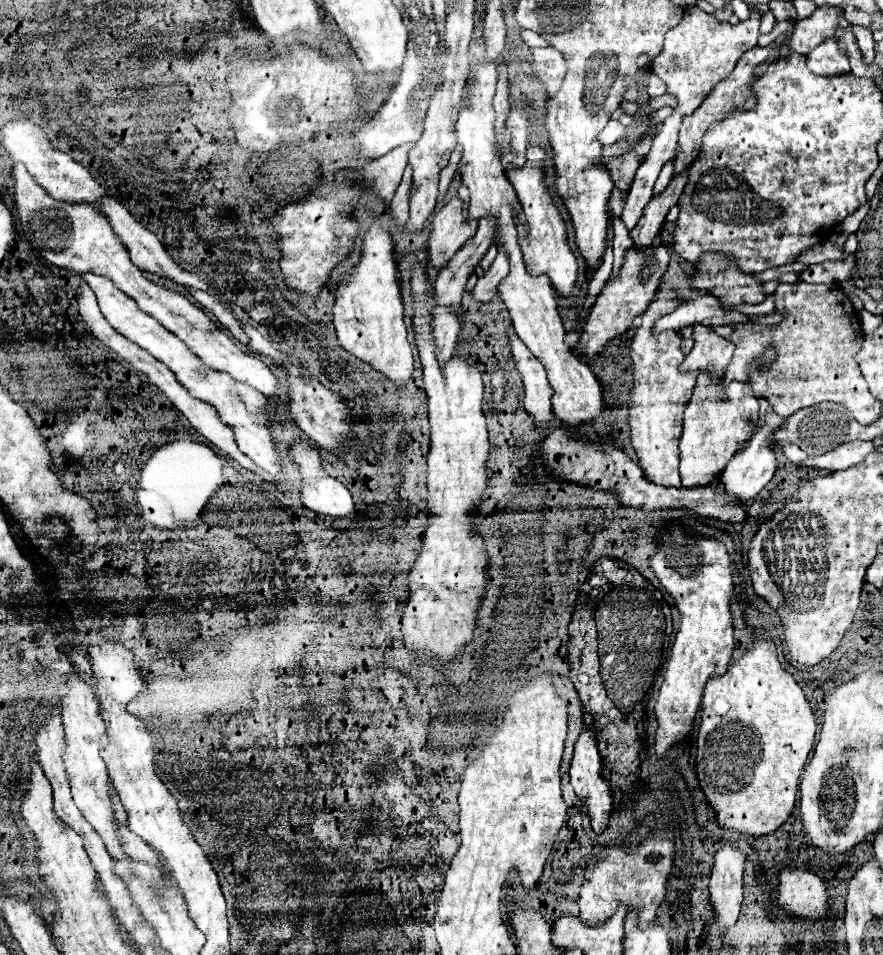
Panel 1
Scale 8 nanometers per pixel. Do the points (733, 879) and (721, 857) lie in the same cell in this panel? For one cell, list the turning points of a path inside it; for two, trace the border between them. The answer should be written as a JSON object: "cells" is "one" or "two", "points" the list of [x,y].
{"cells":"one","points":[[737,875]]}

